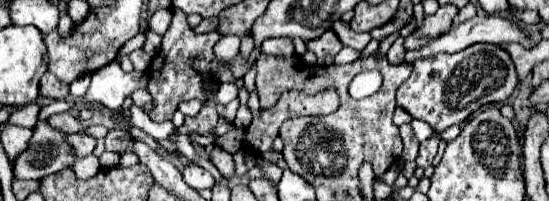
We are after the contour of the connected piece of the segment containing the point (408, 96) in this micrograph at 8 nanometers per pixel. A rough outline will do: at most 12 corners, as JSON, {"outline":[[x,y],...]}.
{"outline":[[476,43],[414,61],[396,99],[435,135],[488,103],[506,101],[518,73],[510,53]]}

